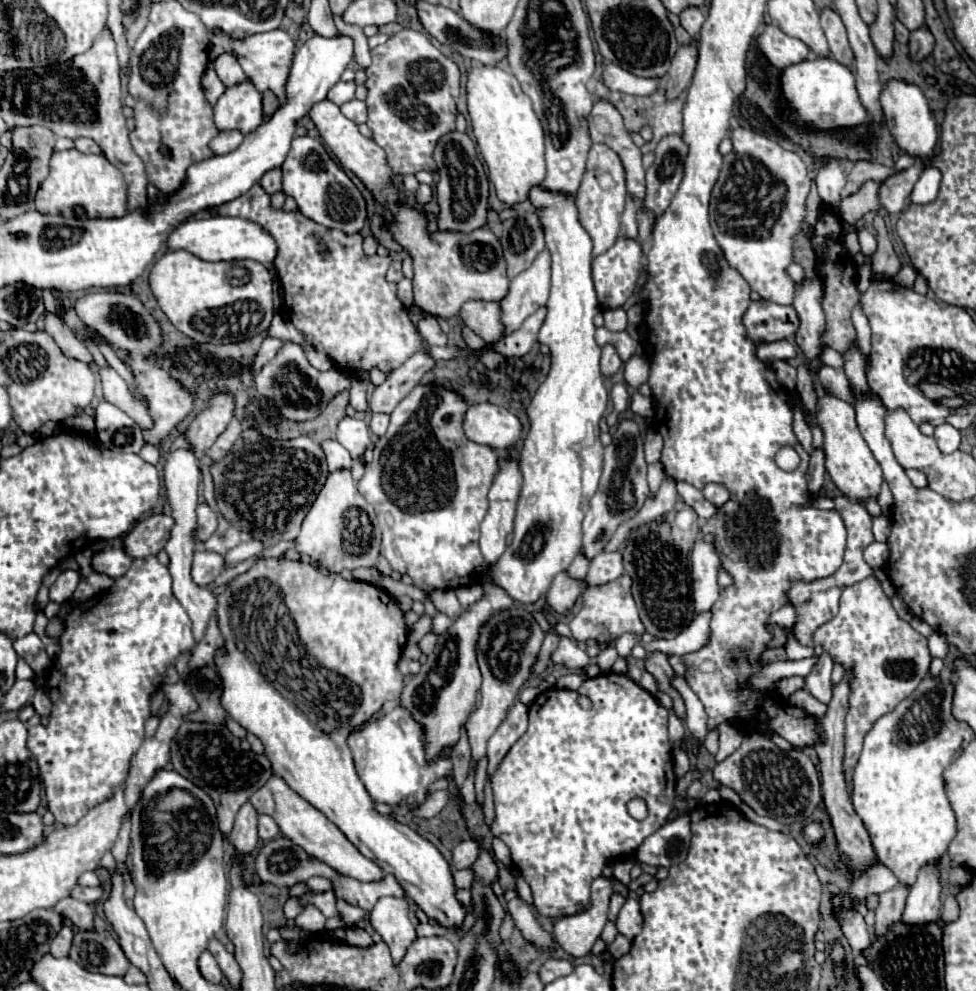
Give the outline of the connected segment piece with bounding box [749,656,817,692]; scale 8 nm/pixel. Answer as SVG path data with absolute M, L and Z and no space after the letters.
M817 656L813 658L805 658L805 660L799 660L799 662L775 662L775 664L769 664L769 666L763 666L763 672L759 672L759 676L754 676L749 680L751 688L757 690L757 692L767 692L767 688L781 680L781 678L791 678L791 676L807 676L809 670L813 668L813 664L817 662Z

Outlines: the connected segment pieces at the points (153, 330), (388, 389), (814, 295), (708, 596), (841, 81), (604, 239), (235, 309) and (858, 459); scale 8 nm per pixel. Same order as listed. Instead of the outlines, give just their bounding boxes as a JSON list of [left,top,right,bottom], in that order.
[[75,292,195,446],[369,352,435,414],[793,278,825,370],[691,534,723,612],[781,58,869,130],[575,144,627,256],[151,250,273,344],[817,394,883,500]]

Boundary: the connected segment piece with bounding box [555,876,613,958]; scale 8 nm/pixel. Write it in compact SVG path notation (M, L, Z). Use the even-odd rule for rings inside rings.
M599 876L591 886L591 908L555 922L555 940L567 954L575 958L585 956L601 936L601 930L609 920L609 898L613 894L611 882L613 880Z

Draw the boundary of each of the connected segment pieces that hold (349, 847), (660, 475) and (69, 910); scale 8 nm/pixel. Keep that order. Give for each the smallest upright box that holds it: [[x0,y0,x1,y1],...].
[[251,776,385,882],[649,462,665,496],[55,898,95,930]]

